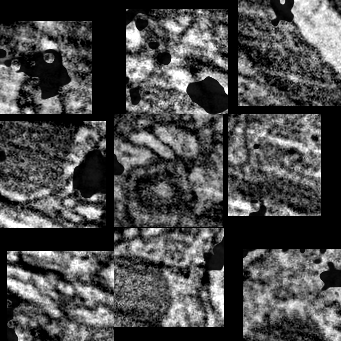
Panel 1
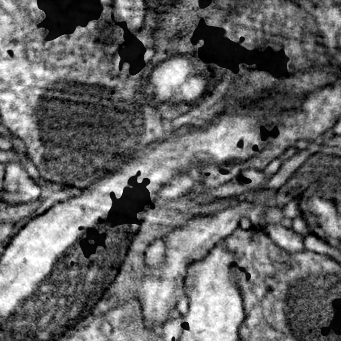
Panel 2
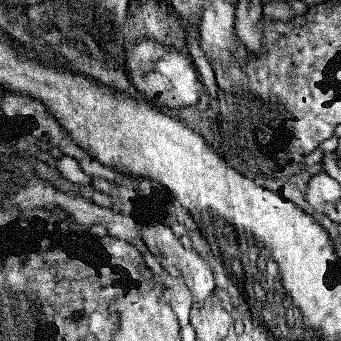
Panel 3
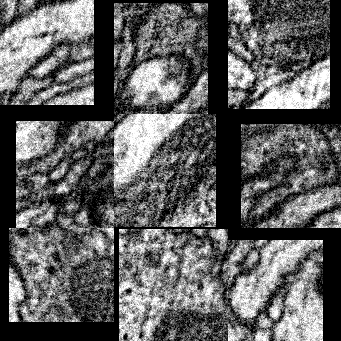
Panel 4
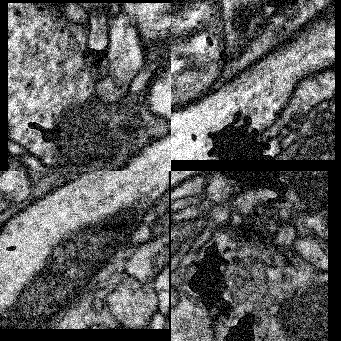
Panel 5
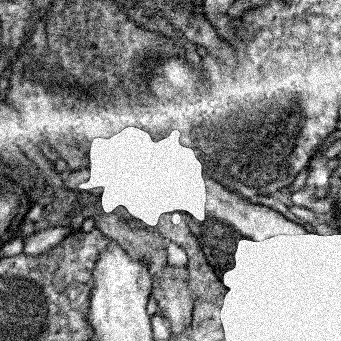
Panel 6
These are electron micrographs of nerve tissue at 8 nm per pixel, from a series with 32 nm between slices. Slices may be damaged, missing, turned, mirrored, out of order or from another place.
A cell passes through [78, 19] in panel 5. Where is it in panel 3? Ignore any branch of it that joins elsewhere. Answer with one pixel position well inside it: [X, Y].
[275, 11]

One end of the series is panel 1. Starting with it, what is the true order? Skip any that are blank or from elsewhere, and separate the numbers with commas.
1, 6, 2, 4, 3, 5

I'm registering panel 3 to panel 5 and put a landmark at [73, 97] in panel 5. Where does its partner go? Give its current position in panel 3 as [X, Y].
[274, 95]

